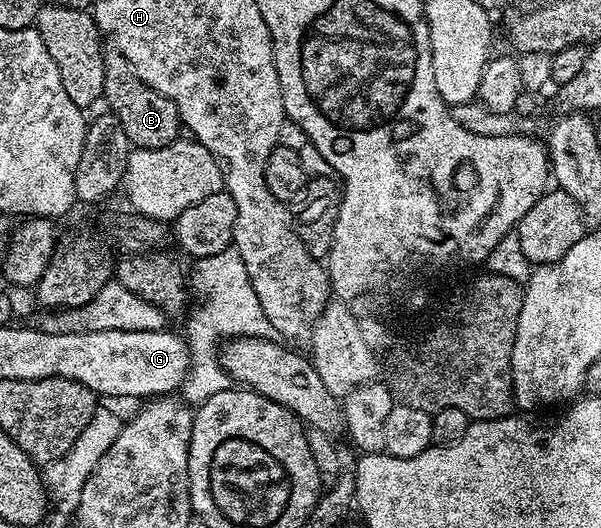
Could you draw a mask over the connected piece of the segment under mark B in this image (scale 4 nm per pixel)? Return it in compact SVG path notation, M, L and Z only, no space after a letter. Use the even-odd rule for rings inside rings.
M109 50L104 56L104 64L106 65L106 85L103 98L106 103L108 99L107 106L120 119L131 146L136 149L142 147L158 149L177 142L182 135L182 124L176 103L167 99L162 93L150 89L150 85L143 83L125 63L119 51Z

